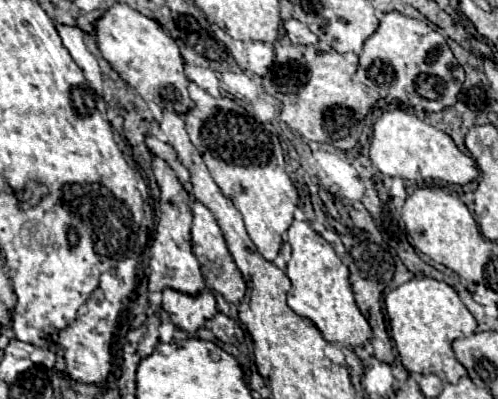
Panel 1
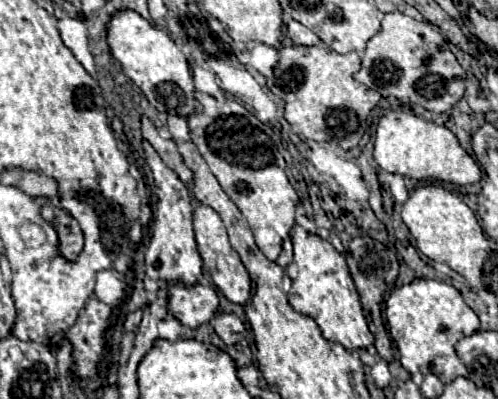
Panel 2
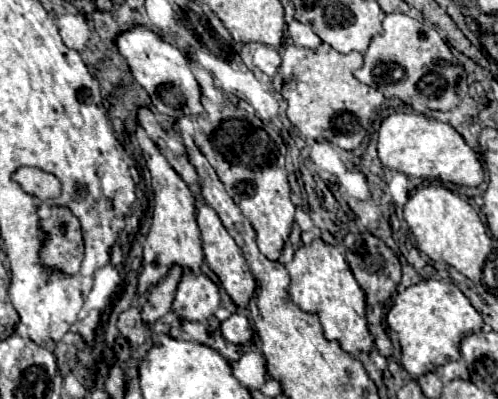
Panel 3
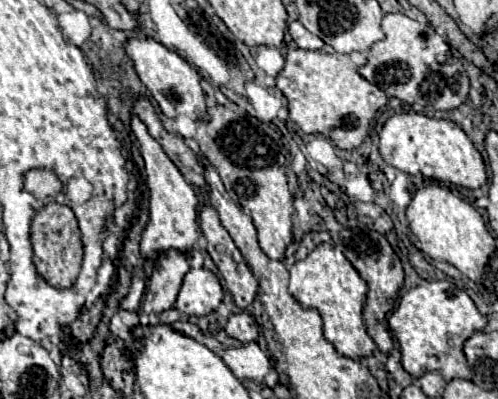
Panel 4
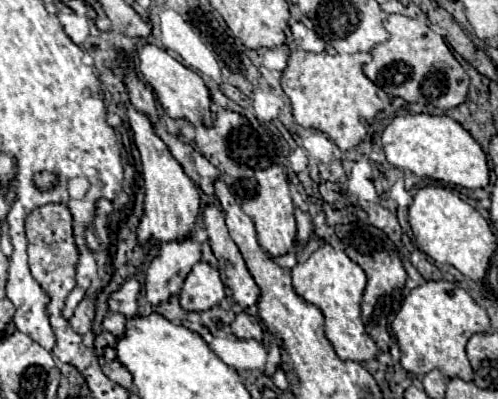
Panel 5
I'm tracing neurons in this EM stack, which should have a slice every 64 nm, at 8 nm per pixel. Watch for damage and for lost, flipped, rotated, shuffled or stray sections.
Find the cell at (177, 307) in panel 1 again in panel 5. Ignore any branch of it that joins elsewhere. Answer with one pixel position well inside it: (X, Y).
(204, 288)

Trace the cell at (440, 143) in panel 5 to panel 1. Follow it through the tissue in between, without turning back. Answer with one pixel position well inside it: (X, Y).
(401, 146)

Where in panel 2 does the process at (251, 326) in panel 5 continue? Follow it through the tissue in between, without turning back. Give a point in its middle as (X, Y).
(231, 330)

